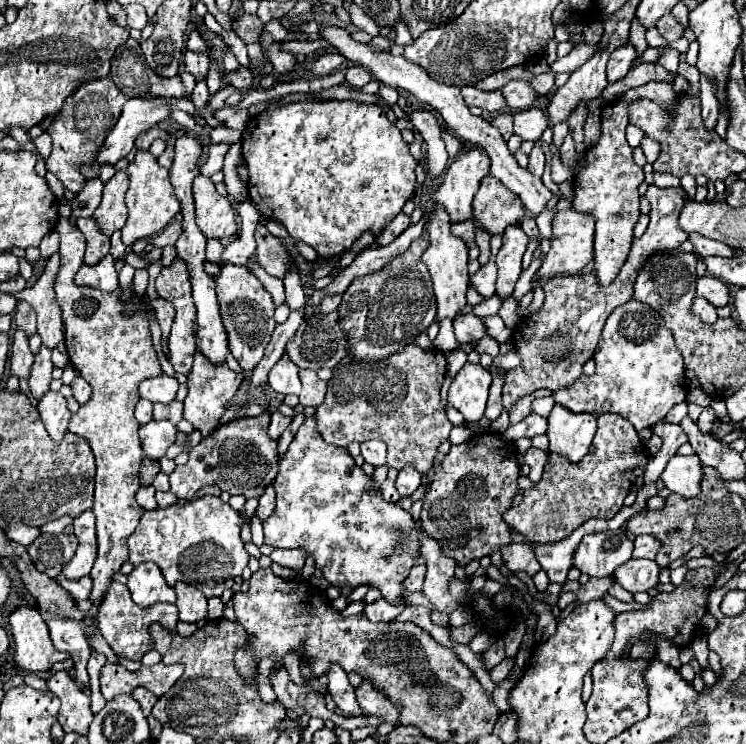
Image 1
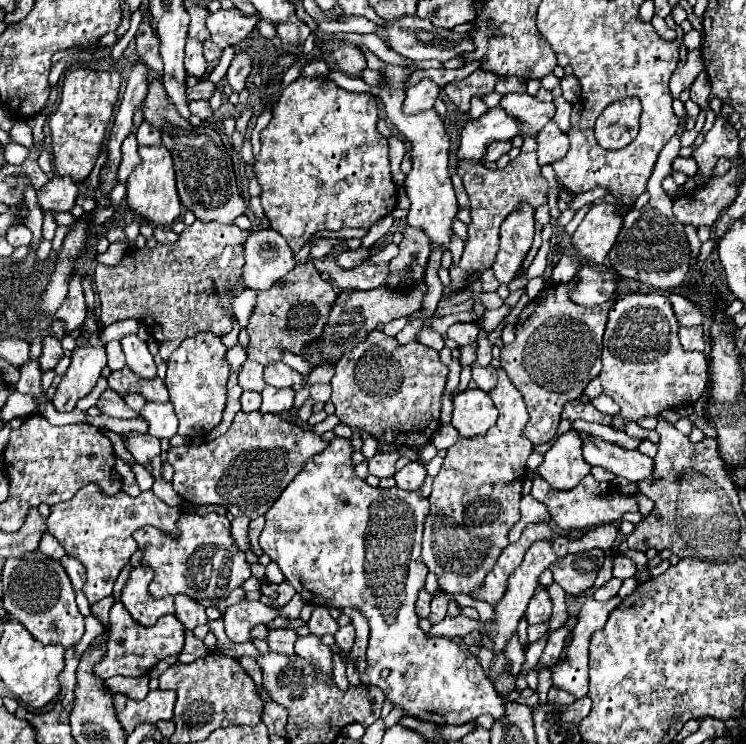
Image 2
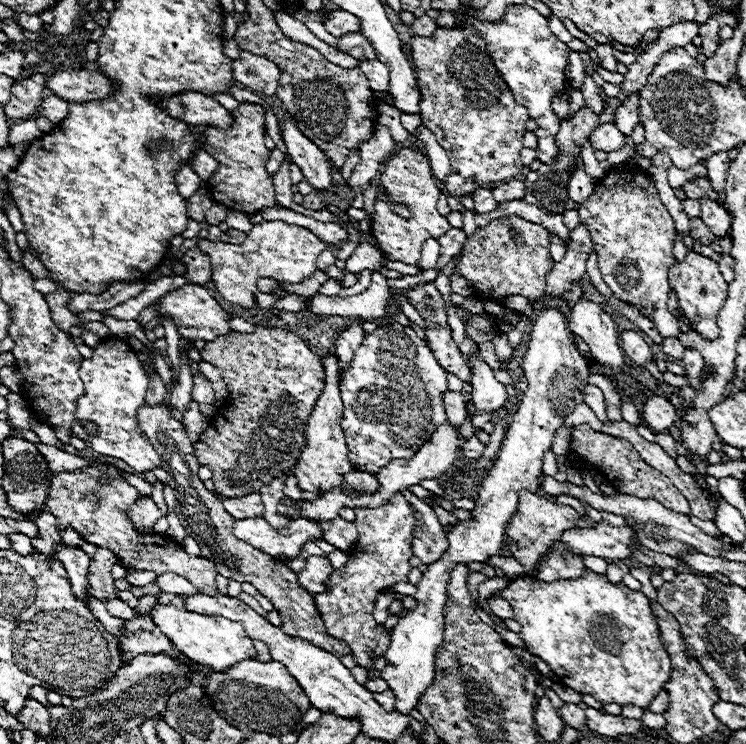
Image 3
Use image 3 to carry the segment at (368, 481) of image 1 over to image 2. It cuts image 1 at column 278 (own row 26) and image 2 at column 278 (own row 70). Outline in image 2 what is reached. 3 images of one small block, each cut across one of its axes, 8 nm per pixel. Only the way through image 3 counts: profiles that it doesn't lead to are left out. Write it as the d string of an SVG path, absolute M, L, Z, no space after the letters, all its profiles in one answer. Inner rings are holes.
M334 438L324 452L306 462L302 472L288 484L266 514L266 526L260 534L264 554L280 566L286 582L304 602L328 608L352 606L368 618L370 642L366 652L366 672L360 674L360 682L382 688L396 708L440 726L470 724L482 714L490 714L494 720L500 720L504 716L504 702L466 644L462 644L460 638L430 638L418 628L414 600L424 588L428 574L420 556L420 540L430 506L428 498L418 490L406 492L400 488L384 490L368 486L354 472L352 452L354 448L350 448L346 438ZM384 668L390 668L390 676L386 680L380 678L380 670Z

